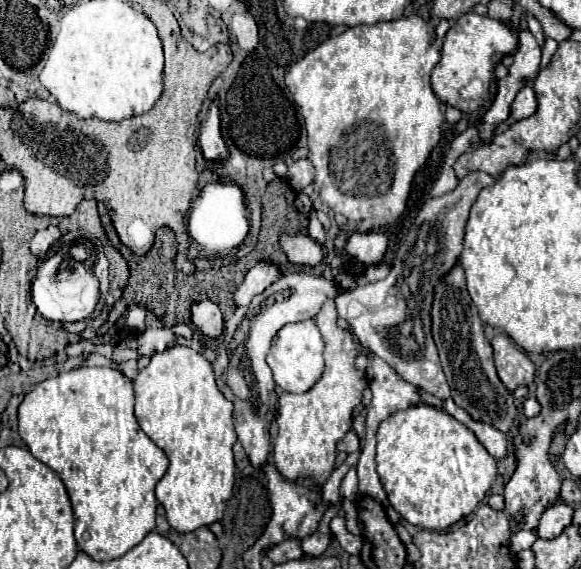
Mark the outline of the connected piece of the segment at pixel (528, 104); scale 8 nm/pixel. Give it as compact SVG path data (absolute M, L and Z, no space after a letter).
M525 85L525 87L517 93L515 101L511 103L511 117L517 119L517 121L519 121L519 119L527 119L527 117L531 117L535 111L537 111L535 91L533 91L531 85Z

